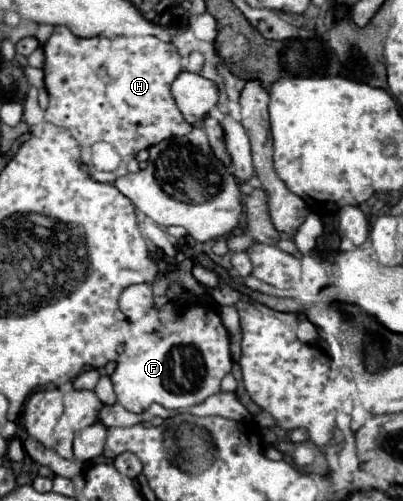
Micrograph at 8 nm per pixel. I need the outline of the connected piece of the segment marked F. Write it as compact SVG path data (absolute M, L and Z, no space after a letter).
M197 304L183 312L183 328L155 340L149 348L127 348L117 358L117 370L111 374L117 402L135 414L145 412L153 402L165 408L191 408L211 394L219 392L225 374L231 372L229 334L217 312Z

